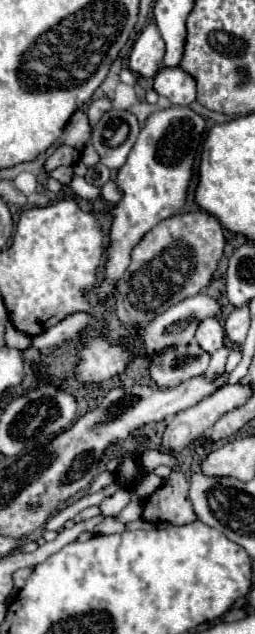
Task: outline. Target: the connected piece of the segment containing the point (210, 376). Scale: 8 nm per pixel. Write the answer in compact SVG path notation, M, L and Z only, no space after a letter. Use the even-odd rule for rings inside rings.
M223 347L223 349L219 349L219 351L217 351L217 353L211 357L211 363L209 363L207 371L203 373L207 381L213 381L215 377L219 377L219 375L223 373L223 369L225 369L225 359L227 359L227 353L229 353L229 347Z

